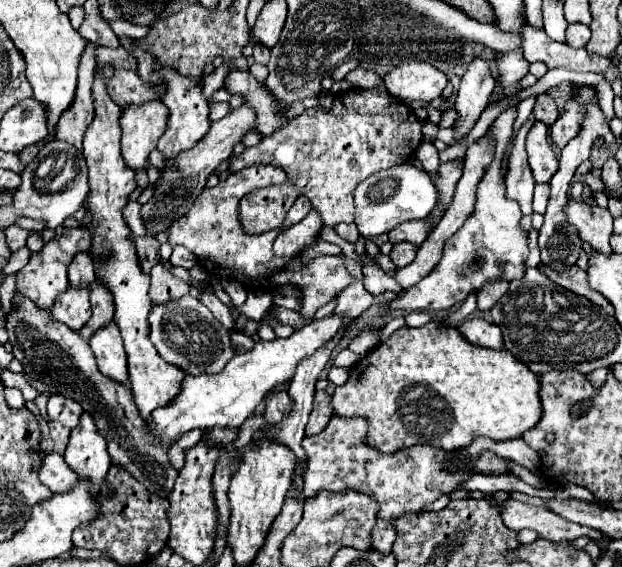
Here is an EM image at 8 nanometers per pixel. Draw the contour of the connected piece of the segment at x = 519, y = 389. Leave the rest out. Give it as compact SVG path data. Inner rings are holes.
M429 322L421 328L411 328L411 326L403 326L399 330L395 330L391 334L391 338L387 338L385 342L381 342L375 350L371 350L371 354L365 354L351 370L349 370L349 380L343 386L337 386L333 392L333 410L339 416L365 416L369 420L369 432L367 432L367 442L373 446L415 446L415 444L433 444L433 446L441 446L445 450L457 450L457 448L465 448L465 444L471 444L473 438L477 436L485 436L491 440L513 440L513 438L521 438L525 430L533 428L537 424L537 420L541 418L541 402L539 402L539 376L533 374L529 368L525 368L525 364L521 364L519 360L513 358L513 354L509 350L487 350L481 346L471 344L457 328L451 326L443 326L443 322Z

